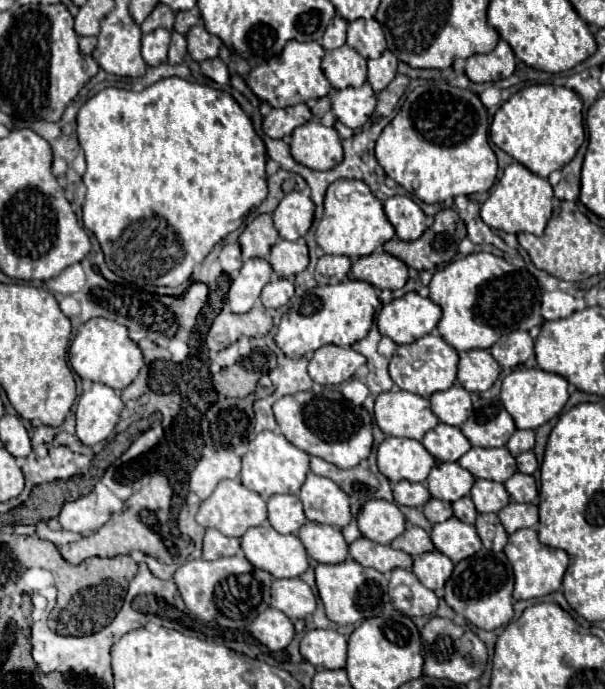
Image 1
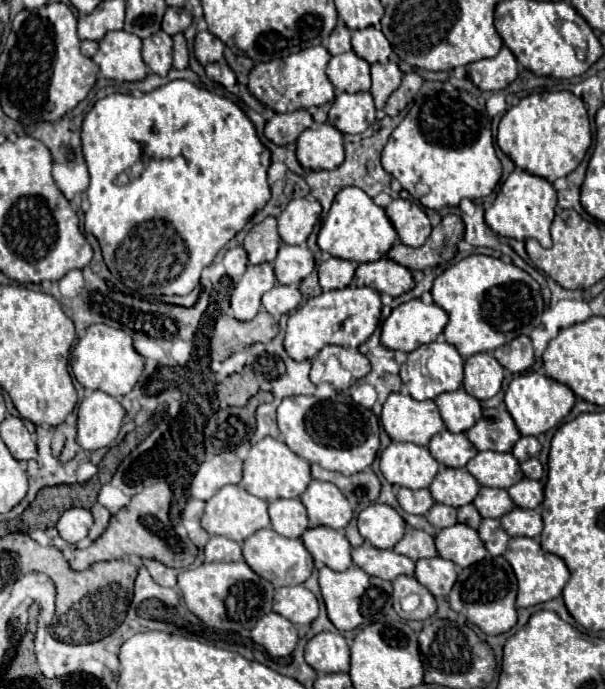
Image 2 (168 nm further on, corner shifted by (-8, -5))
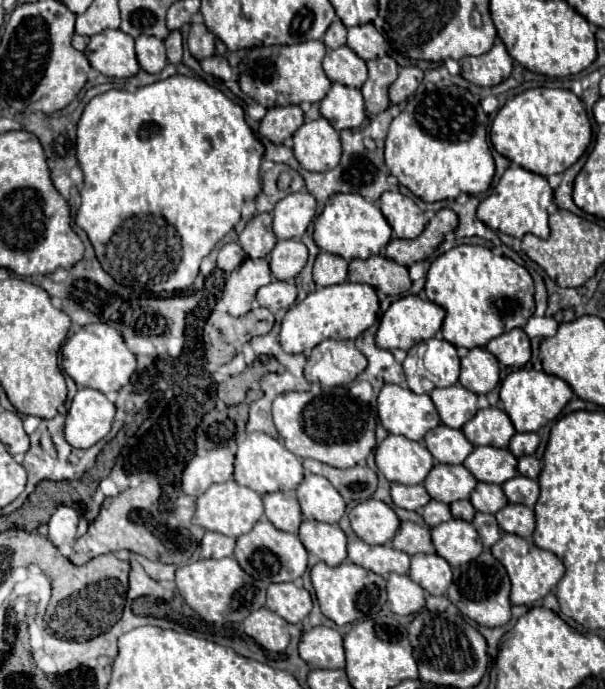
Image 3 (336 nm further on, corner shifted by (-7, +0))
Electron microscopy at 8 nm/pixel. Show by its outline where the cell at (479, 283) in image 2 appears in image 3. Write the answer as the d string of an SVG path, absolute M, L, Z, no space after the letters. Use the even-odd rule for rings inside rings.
M458 245L438 255L430 263L424 291L428 301L440 305L446 311L442 333L444 333L444 339L456 347L466 347L466 349L484 347L490 339L506 331L512 331L516 327L524 327L526 321L534 315L534 283L530 273L518 263L514 263L512 259L498 257L490 249L480 245Z

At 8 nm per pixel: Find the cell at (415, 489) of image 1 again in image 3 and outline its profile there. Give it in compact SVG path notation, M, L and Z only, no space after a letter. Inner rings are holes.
M392 483L392 501L396 507L408 509L408 511L420 511L428 501L430 495L424 489L424 485L400 485L400 483Z

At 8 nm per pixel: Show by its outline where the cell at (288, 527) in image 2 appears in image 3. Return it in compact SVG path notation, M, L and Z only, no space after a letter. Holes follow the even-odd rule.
M276 491L276 493L266 493L262 497L266 517L270 523L288 533L298 533L298 527L302 523L302 511L298 507L298 501L294 499L294 491Z

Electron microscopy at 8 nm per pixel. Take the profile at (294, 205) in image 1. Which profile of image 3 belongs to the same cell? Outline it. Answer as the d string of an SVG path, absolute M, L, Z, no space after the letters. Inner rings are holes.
M306 191L290 193L274 207L274 235L278 239L300 239L314 217L316 199Z

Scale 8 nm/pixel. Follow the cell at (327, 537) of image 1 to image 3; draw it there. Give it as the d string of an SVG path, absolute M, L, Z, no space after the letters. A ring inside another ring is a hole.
M302 521L300 541L308 553L316 555L330 567L340 565L346 559L346 535L338 525Z

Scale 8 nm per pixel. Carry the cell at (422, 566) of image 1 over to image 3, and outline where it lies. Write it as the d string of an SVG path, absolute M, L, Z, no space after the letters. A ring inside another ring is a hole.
M412 555L408 577L430 595L444 595L452 583L450 565L440 555Z

